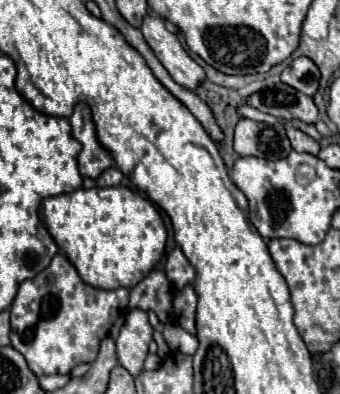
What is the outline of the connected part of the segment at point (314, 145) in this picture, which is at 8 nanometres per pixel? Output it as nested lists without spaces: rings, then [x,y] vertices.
[[[287,127],[287,137],[289,137],[289,141],[291,141],[291,147],[293,147],[295,151],[299,151],[299,153],[317,155],[319,149],[321,149],[321,145],[319,145],[315,139],[311,139],[307,133],[303,133],[303,131],[295,129],[295,127]]]

